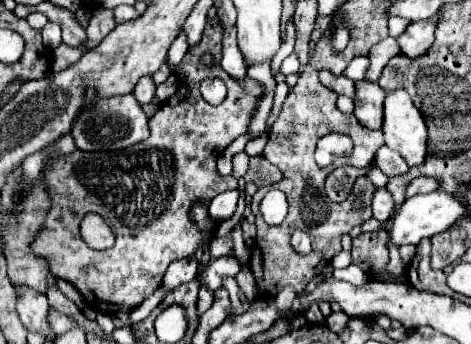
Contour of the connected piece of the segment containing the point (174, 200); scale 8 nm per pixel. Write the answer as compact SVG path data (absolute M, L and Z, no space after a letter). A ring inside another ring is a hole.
M218 18L212 22L208 20L200 46L196 46L196 50L188 50L188 54L184 56L184 62L180 64L180 70L176 72L176 76L180 78L178 92L172 98L168 98L160 106L160 110L150 118L150 138L148 140L144 140L136 146L124 148L124 150L116 150L116 152L74 150L72 154L66 154L66 156L60 156L56 160L48 162L44 168L44 182L48 184L46 190L52 200L52 206L46 214L42 228L50 228L50 224L56 224L58 228L72 230L82 222L86 212L96 212L112 226L112 230L116 234L116 244L110 250L86 248L80 234L36 234L36 238L32 240L32 246L30 246L36 254L40 254L48 260L50 272L56 278L68 280L70 284L74 284L80 290L80 294L86 300L86 306L90 306L92 310L115 314L119 310L130 312L132 308L140 306L162 284L162 276L172 260L181 260L196 252L198 244L200 244L200 232L196 230L196 224L188 216L190 206L194 202L202 200L209 205L218 192L236 188L236 178L232 178L232 176L220 178L220 174L216 170L216 158L218 158L218 154L222 154L226 150L226 146L232 140L236 140L240 134L246 132L256 98L262 94L264 88L260 82L250 78L248 82L244 82L248 94L240 94L240 86L236 86L236 82L232 82L232 78L228 78L228 74L224 74L224 70L216 62L216 60L220 60L220 38L222 38L222 34L220 34ZM204 54L210 54L214 58L214 62L210 66L204 64L204 60L202 60ZM208 76L222 78L226 82L228 94L220 106L210 106L206 100L202 100L200 82Z

